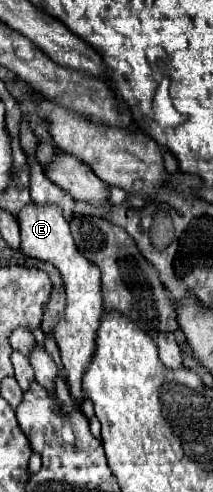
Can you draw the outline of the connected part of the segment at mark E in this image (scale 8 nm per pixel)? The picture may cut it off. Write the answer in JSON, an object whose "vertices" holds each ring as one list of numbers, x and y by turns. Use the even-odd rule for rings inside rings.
{"vertices":[[29,205,25,211,21,211,19,227,21,227,21,251,25,255,31,255,35,259,47,261,53,267,59,269,65,291,67,291,67,309,61,321,55,327,55,341,61,351,61,361,65,367,65,379,71,391,71,397,77,403,77,409,81,409,83,401,87,399,85,389,81,387,81,379,89,367,89,357,93,357,95,351,95,339,97,339,97,327,101,325,103,315,103,299,101,299,101,271,95,263,85,259,79,249,75,247,75,241,71,237,69,225,63,219,63,213,57,207,37,207]]}

